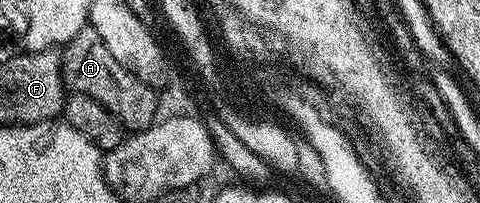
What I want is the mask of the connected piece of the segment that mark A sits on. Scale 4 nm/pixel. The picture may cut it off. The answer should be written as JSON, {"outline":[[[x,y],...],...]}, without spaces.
{"outline":[[[89,24],[83,26],[80,32],[76,32],[76,36],[65,47],[61,59],[62,80],[67,91],[92,96],[92,100],[104,104],[104,108],[108,108],[108,112],[112,112],[112,116],[117,118],[127,131],[137,132],[154,125],[159,113],[159,95],[155,87],[149,82],[143,82],[125,66],[120,65],[116,56],[112,56],[112,52],[104,48],[98,33]]]}

